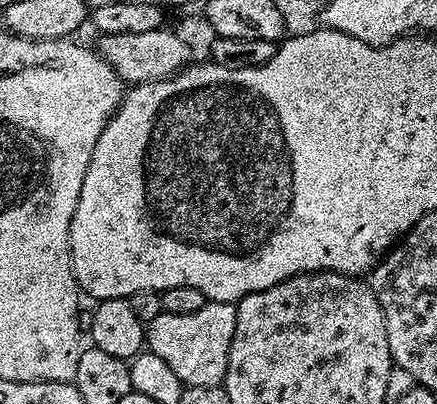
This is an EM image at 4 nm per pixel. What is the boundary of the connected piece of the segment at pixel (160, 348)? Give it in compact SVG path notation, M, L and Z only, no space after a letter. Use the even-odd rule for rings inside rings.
M206 301L196 313L167 313L162 311L155 321L147 324L147 347L167 365L186 387L219 387L225 382L227 357L235 337L236 303Z

